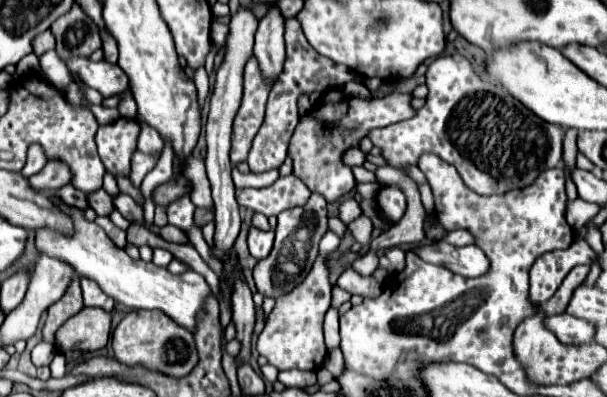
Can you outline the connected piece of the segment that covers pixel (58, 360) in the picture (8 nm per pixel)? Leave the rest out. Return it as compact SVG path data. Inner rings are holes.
M56 353L49 368L51 371L51 376L53 378L62 377L62 375L67 372L66 360L64 355L61 353Z

